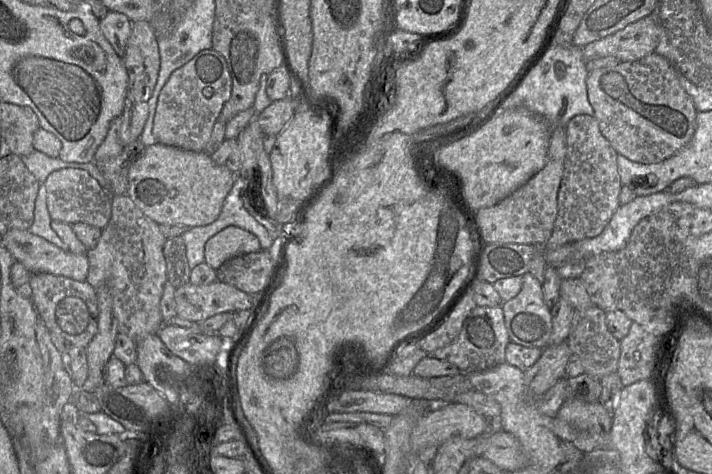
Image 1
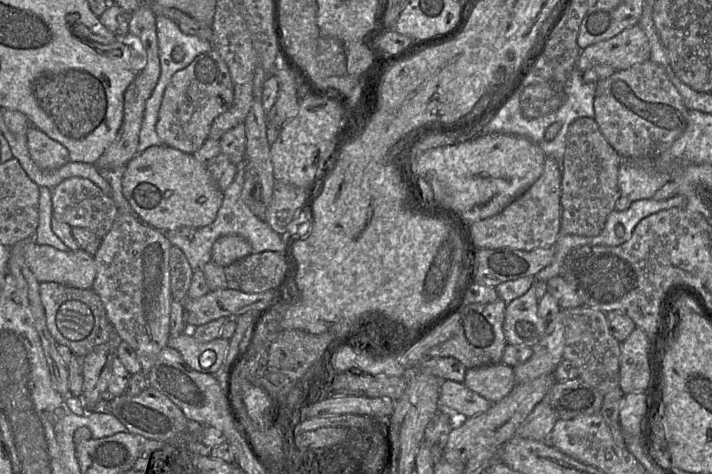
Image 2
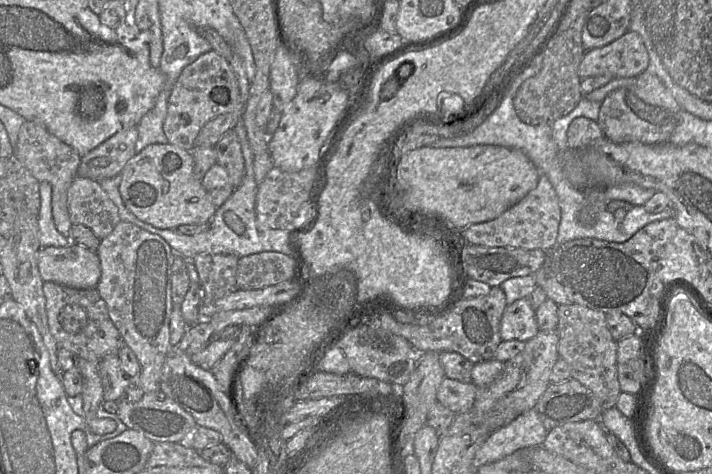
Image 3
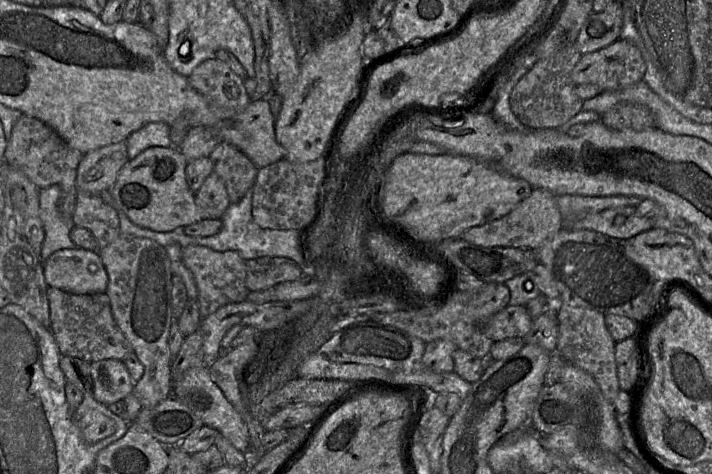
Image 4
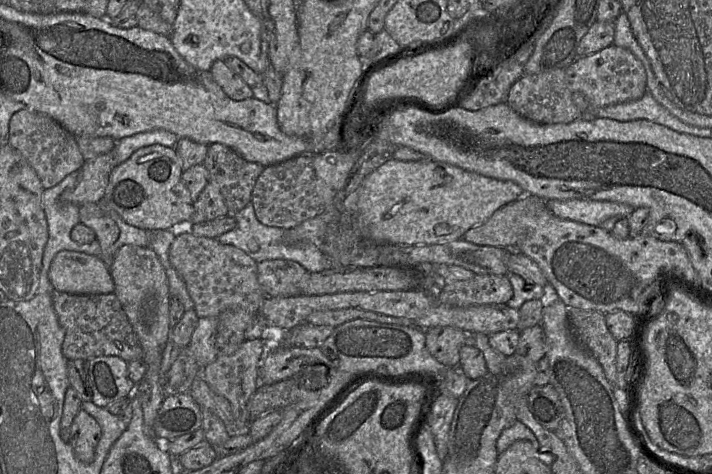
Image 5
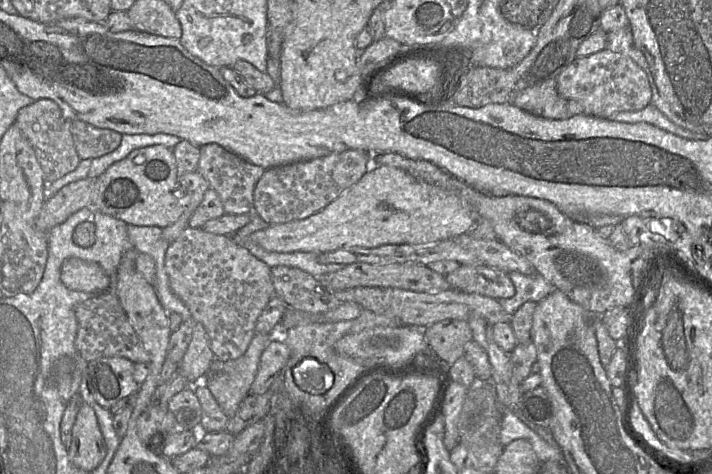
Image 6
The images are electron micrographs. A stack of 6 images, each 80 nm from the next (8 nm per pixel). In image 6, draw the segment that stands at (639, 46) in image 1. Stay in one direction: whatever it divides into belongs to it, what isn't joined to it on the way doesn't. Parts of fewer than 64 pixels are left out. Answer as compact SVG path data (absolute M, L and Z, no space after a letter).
M609 49L577 57L556 77L559 94L577 100L589 116L608 118L625 111L638 111L651 102L651 87L646 73L631 58Z

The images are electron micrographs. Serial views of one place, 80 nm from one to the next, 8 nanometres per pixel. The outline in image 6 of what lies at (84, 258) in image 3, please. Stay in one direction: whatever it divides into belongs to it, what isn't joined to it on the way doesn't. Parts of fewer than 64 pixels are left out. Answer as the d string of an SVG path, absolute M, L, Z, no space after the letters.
M67 258L61 266L60 279L70 290L98 294L110 288L110 279L95 262Z

